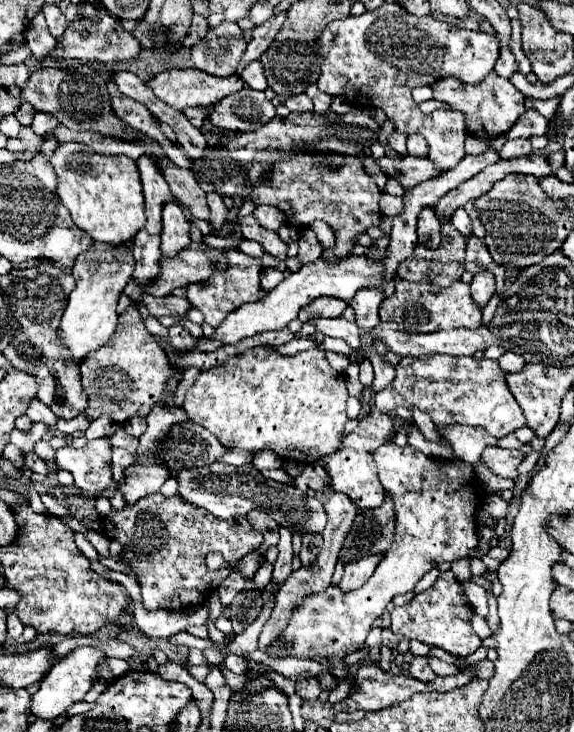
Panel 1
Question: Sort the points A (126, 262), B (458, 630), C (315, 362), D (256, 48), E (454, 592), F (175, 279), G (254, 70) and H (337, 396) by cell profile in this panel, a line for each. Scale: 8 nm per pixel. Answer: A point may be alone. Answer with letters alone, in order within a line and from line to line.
A
B E
C H
D
F
G

